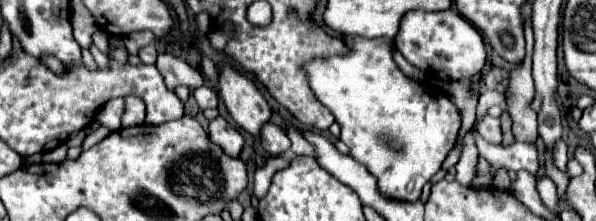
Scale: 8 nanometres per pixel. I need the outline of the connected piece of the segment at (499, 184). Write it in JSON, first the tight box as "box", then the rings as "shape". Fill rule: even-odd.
{"box":[493,170,511,191],"shape":[[[498,170],[493,180],[493,187],[495,187],[495,189],[499,189],[499,191],[508,191],[510,189],[510,185],[511,180],[506,170]]]}

